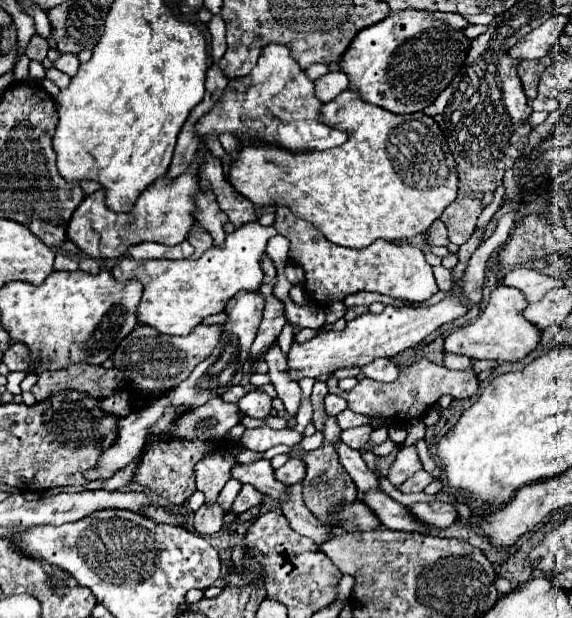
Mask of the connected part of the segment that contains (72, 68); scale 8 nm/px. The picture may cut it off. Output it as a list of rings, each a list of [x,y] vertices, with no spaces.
[[[62,54],[56,62],[54,62],[54,68],[58,68],[60,72],[68,74],[68,76],[74,76],[76,70],[78,70],[80,62],[78,62],[78,56],[76,54]]]

